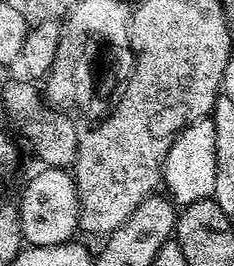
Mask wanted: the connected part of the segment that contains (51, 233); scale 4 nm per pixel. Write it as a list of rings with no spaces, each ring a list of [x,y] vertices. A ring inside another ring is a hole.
[[[42,167],[40,171],[26,182],[25,189],[21,192],[21,200],[19,199],[17,204],[21,233],[26,245],[34,248],[54,248],[60,244],[70,243],[76,237],[73,235],[78,235],[81,222],[81,207],[77,197],[77,183],[73,180],[72,171],[64,168]]]

